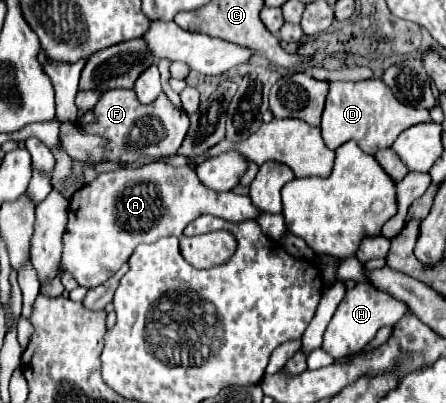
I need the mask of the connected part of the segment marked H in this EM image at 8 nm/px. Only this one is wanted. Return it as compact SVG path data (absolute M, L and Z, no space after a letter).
M358 283L354 289L346 291L346 297L338 305L332 321L328 323L322 349L326 353L330 353L334 359L340 359L346 355L356 355L374 339L374 335L380 327L394 325L406 313L408 313L408 305L404 305L402 301L398 301L386 293L380 293L378 289L370 287L368 283Z

